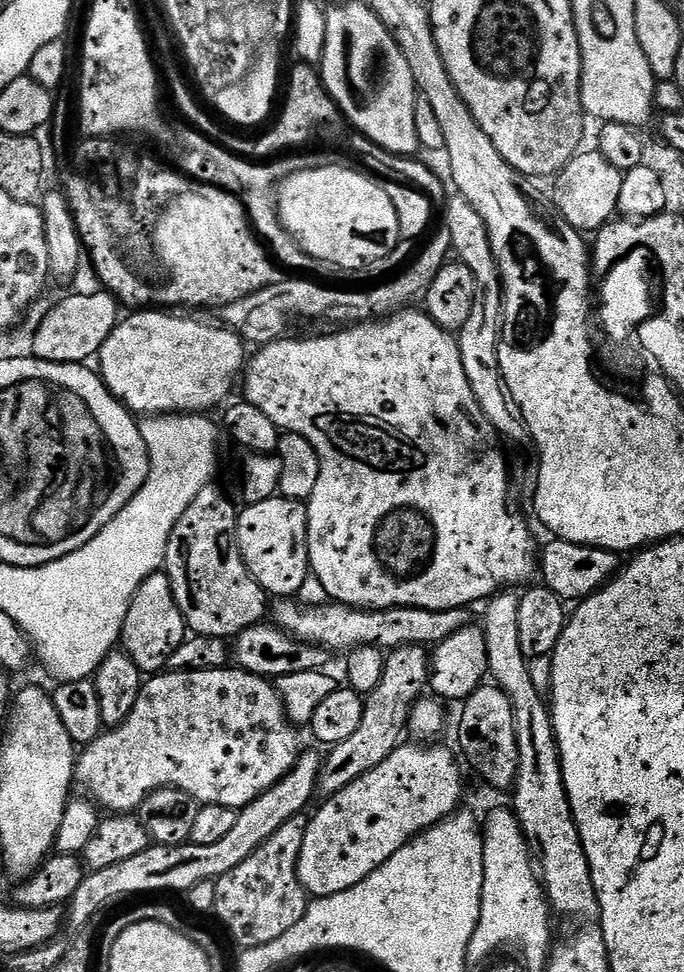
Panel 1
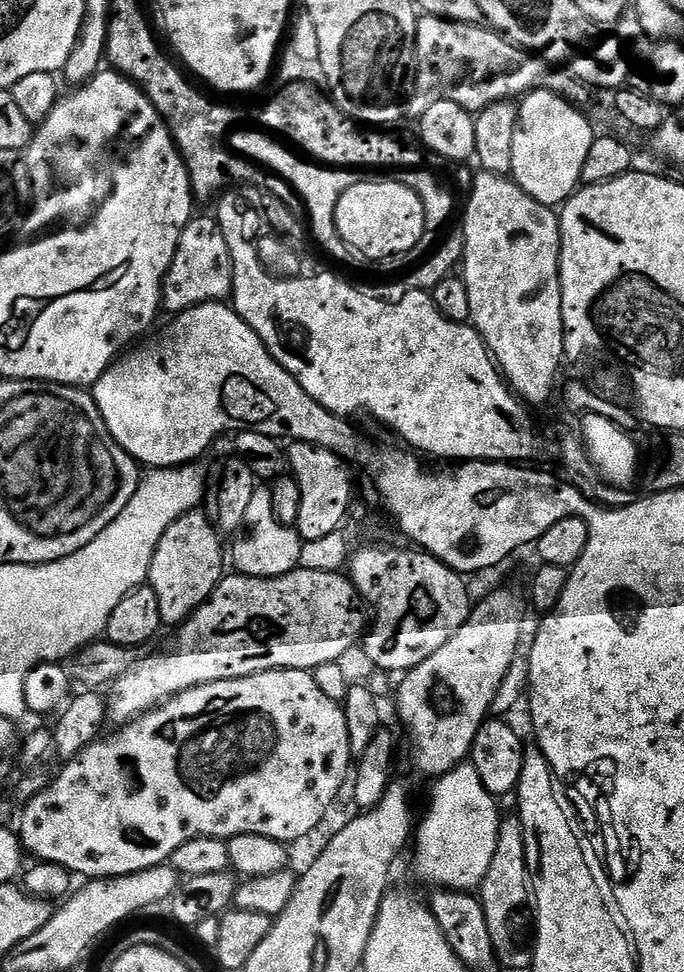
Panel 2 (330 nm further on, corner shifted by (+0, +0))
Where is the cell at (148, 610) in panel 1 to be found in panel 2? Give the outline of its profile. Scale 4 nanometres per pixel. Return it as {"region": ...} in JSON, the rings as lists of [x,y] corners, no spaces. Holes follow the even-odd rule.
{"region":[[[203,510],[182,514],[182,518],[173,522],[166,534],[162,534],[162,542],[158,542],[150,562],[147,579],[154,594],[158,594],[161,625],[183,624],[212,597],[212,591],[220,584],[226,572],[226,548],[220,545],[220,539],[221,535]]]}

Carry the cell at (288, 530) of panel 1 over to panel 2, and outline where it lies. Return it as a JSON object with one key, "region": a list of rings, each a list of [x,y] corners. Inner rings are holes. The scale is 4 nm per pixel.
{"region":[[[258,486],[240,527],[231,537],[230,560],[236,563],[235,571],[246,576],[284,576],[287,572],[296,571],[300,562],[301,538],[295,527],[283,524],[272,509],[272,492],[268,486]]]}

